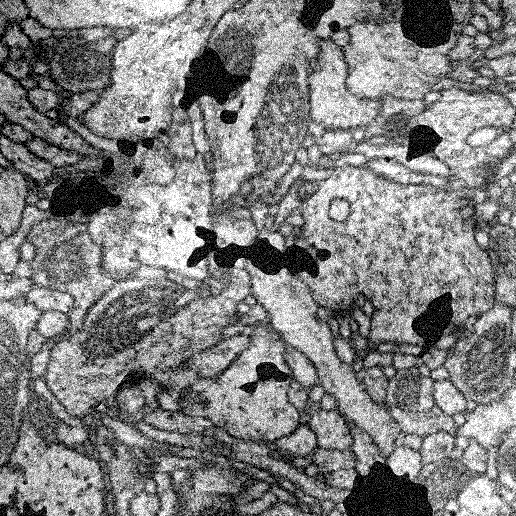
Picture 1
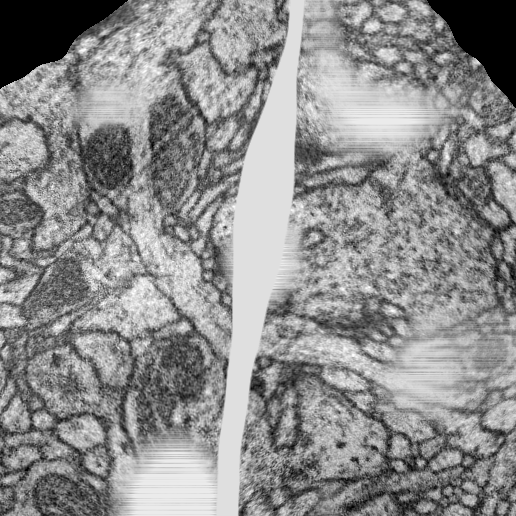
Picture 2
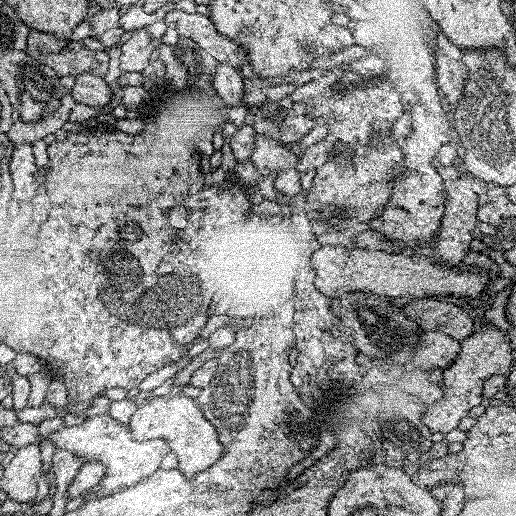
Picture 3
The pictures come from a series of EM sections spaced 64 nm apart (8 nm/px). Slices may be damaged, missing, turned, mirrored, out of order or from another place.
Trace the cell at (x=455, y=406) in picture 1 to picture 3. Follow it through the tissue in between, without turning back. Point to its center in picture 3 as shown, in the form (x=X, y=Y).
(x=92, y=90)

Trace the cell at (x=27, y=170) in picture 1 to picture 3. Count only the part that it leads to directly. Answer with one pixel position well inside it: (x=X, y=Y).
(x=437, y=316)

